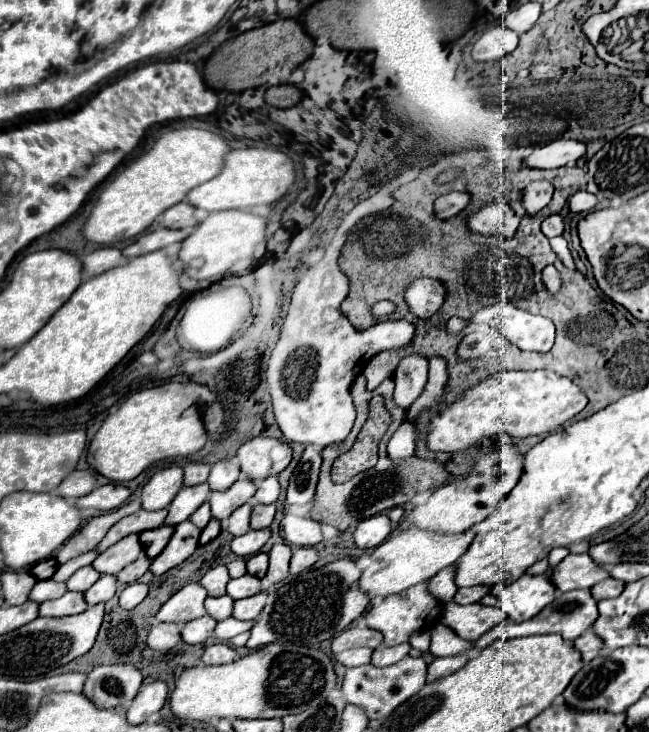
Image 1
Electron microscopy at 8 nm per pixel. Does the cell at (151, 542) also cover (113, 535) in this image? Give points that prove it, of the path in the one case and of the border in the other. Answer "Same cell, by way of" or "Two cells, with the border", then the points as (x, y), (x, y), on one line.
Two cells, with the border (139, 534), (142, 533), (142, 531), (152, 530), (156, 527), (161, 527), (163, 524), (165, 524)

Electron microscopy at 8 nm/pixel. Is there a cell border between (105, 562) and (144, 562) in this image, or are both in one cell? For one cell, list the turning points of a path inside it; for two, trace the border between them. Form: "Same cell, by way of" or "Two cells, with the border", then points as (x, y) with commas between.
Two cells, with the border (117, 575), (126, 565), (136, 561), (143, 552)

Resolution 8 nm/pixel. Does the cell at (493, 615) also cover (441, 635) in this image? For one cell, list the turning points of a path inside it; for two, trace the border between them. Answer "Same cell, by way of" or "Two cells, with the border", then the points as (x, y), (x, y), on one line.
Two cells, with the border (438, 621), (442, 622), (444, 625), (446, 625), (446, 627), (453, 629), (462, 639), (466, 639), (466, 641), (472, 642), (474, 644)

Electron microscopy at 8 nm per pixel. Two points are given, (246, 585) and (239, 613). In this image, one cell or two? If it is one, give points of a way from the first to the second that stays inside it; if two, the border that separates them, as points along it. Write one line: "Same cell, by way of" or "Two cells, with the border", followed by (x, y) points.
Two cells, with the border (235, 600), (256, 595), (256, 593), (259, 593), (261, 591), (261, 588), (263, 586)

